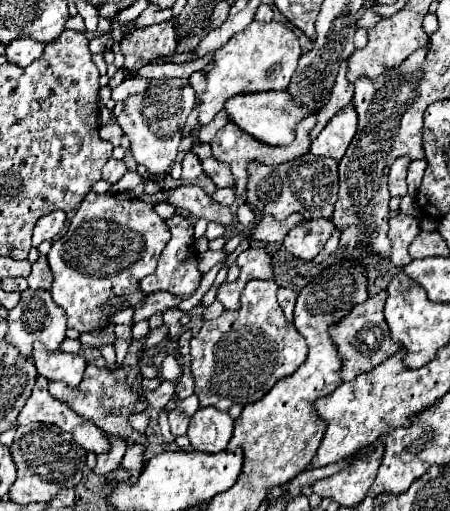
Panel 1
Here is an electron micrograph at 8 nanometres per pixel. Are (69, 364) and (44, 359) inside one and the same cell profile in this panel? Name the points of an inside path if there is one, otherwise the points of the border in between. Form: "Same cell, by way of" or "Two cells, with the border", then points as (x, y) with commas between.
Same cell, by way of (48, 366)

